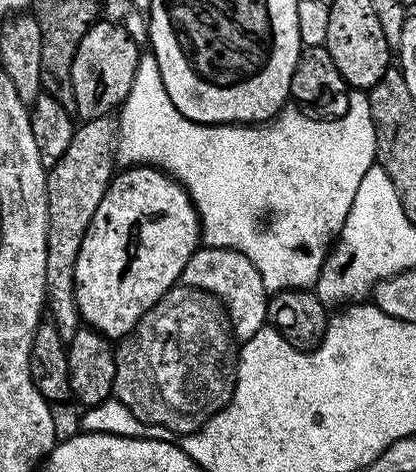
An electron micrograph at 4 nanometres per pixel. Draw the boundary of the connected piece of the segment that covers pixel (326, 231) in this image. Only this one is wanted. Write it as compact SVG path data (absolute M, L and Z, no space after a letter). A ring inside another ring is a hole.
M144 51L140 54L128 98L118 109L115 160L124 167L153 165L176 178L187 189L188 198L200 215L203 244L242 251L242 255L258 267L258 275L262 275L269 294L281 293L284 289L311 290L334 238L346 223L350 203L354 203L354 194L362 184L362 175L377 164L376 132L368 94L352 91L347 97L348 110L337 121L315 121L299 113L304 112L299 108L285 107L267 123L203 125L186 119L186 115L174 107L170 95L166 95L158 59ZM263 217L268 217L268 225L264 225Z

